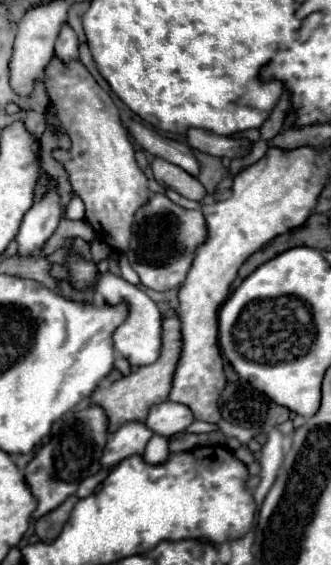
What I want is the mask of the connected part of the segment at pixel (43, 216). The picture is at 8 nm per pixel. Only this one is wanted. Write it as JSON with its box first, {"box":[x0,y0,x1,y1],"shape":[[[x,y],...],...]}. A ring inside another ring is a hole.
{"box":[16,187,60,257],"shape":[[[52,187],[40,203],[34,203],[32,209],[24,215],[20,231],[16,235],[18,255],[36,257],[42,253],[42,247],[56,231],[60,223],[60,201],[56,187]]]}

